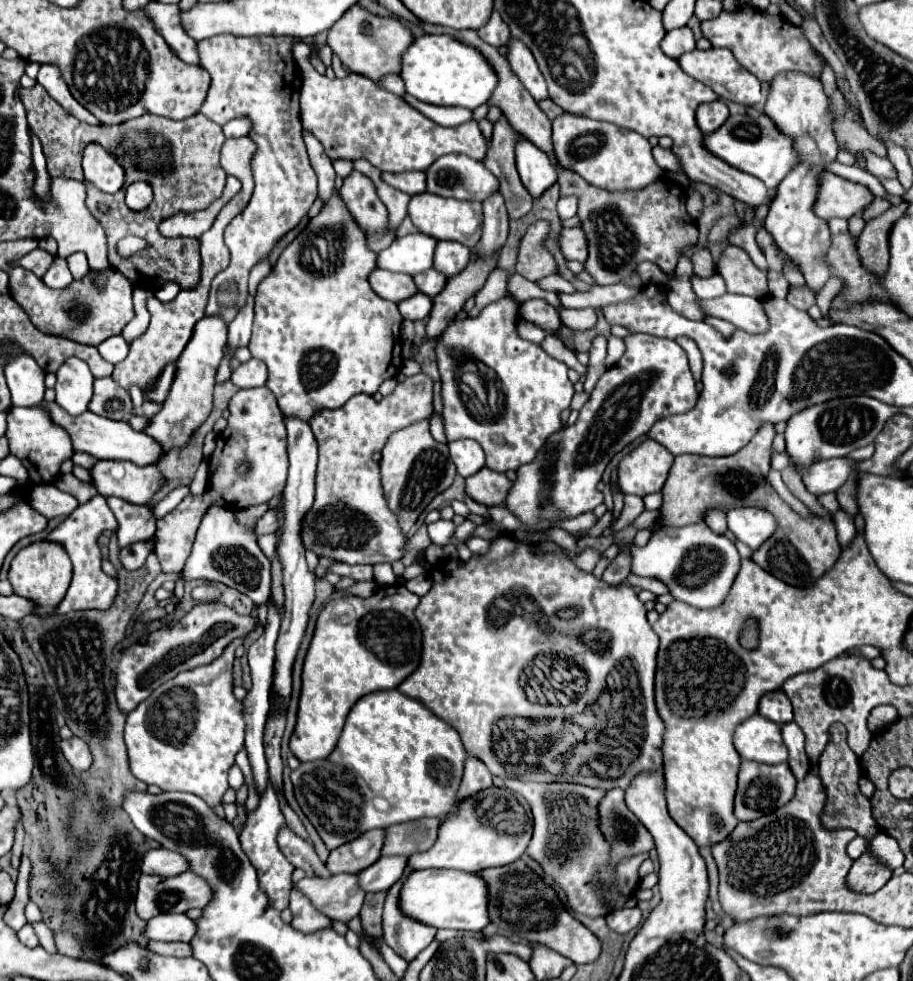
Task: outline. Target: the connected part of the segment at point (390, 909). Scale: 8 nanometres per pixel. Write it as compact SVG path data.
M406 869L402 879L398 883L394 883L386 895L386 903L384 903L384 941L406 961L410 963L422 949L426 949L434 937L436 937L436 929L430 925L422 925L406 915L402 915L402 911L398 909L398 893L400 893L400 885L404 881L404 877L412 873L412 869Z

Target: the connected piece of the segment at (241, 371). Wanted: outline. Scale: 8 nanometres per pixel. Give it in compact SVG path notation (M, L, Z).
M254 357L246 363L242 363L236 371L232 371L232 383L240 389L248 387L262 387L268 379L268 367L262 361L256 361Z

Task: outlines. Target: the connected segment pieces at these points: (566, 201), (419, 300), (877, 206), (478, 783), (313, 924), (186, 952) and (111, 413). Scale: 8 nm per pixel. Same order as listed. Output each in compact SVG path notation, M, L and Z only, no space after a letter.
M560 197L558 201L558 215L560 219L568 219L568 217L574 217L576 215L576 197Z
M416 293L404 301L398 303L398 309L400 309L400 315L408 321L420 321L424 319L430 309L432 309L432 299L426 297L424 293Z
M874 197L872 203L874 203L874 205L870 207L870 213L862 213L864 221L870 221L870 219L874 219L874 217L878 217L878 215L882 215L884 211L890 209L890 203L888 203L888 201L882 201L882 199L876 199L876 197Z
M468 755L466 759L466 769L464 769L464 777L458 789L458 799L470 797L486 787L492 787L492 775L488 771L488 767L474 755Z
M292 891L290 895L290 911L292 911L292 927L300 933L316 933L320 929L330 929L332 927L332 921L318 913L310 901L298 893L298 891Z
M150 941L146 945L152 953L160 953L160 955L180 955L180 957L190 957L192 949L188 943L182 941L172 941L172 943L154 943Z
M104 377L104 379L94 379L94 397L88 409L100 417L120 421L132 413L132 401L128 391L116 385L110 377Z

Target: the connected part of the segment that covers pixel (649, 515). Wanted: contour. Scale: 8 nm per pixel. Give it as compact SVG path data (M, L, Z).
M644 511L644 513L640 513L640 517L634 521L634 525L636 525L638 529L652 529L656 521L658 521L658 511Z

